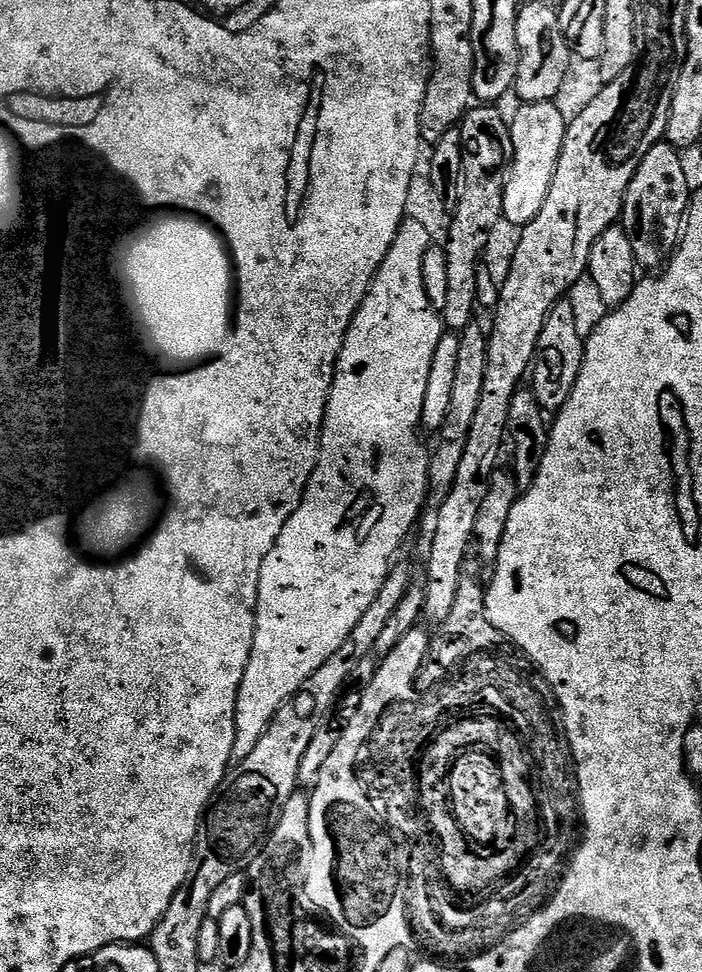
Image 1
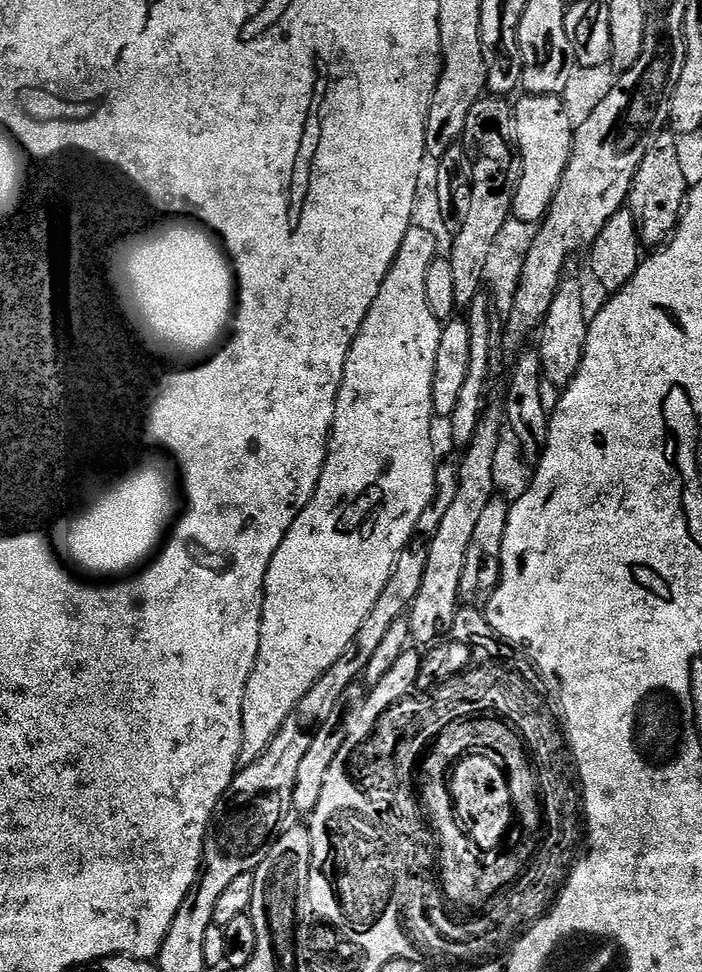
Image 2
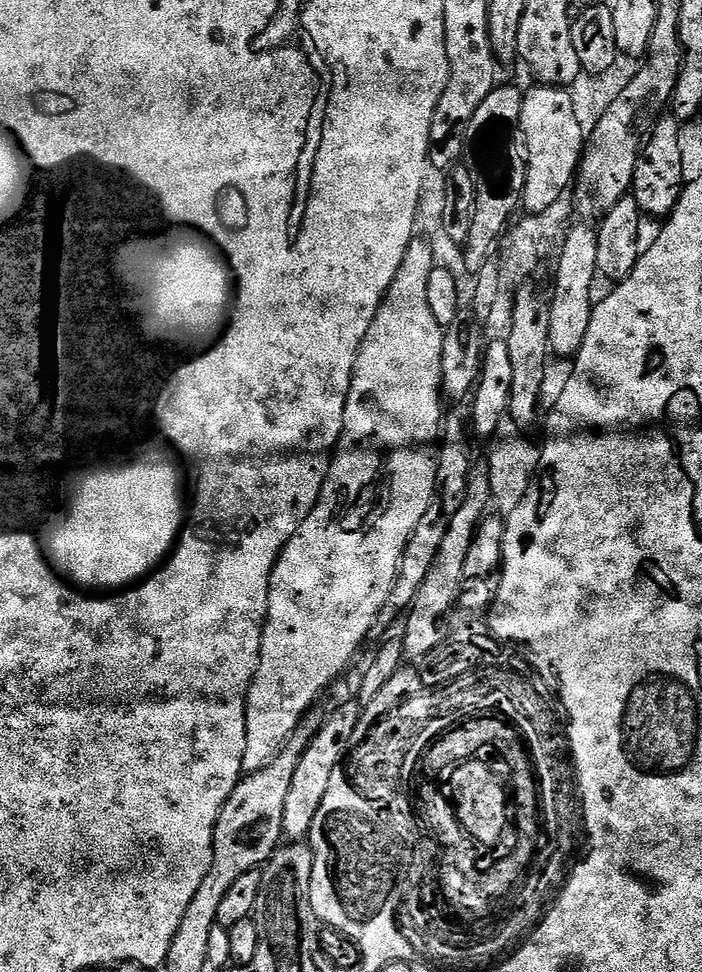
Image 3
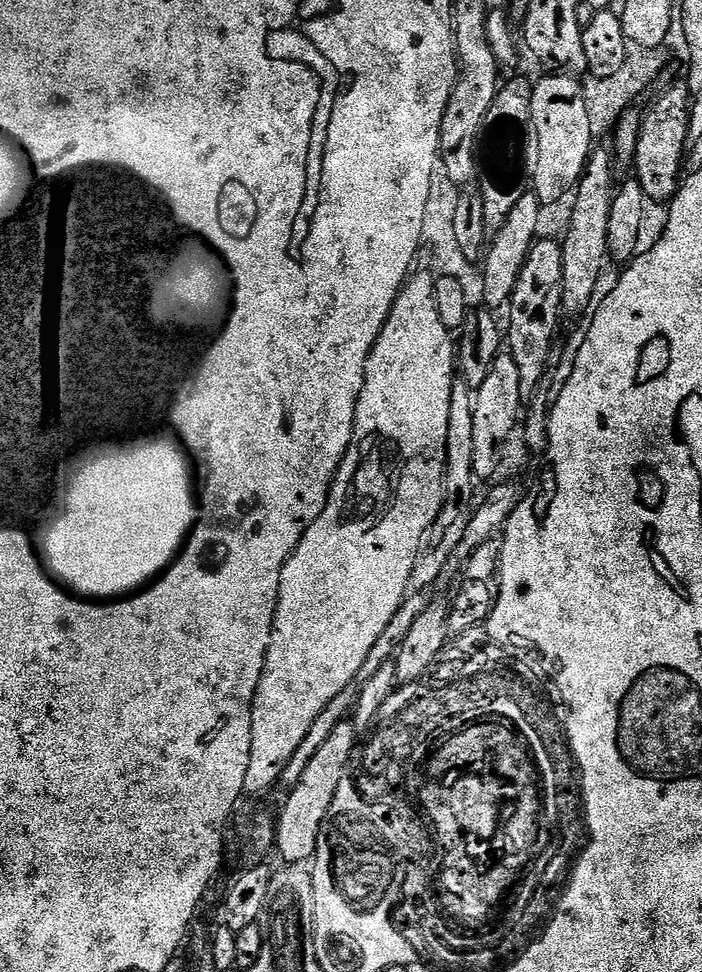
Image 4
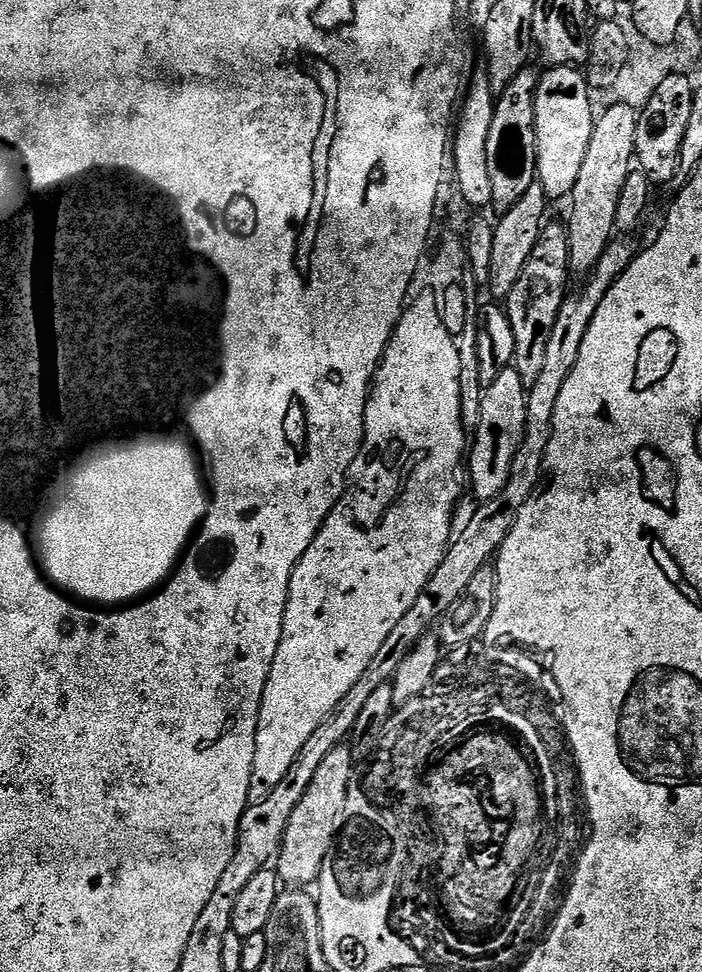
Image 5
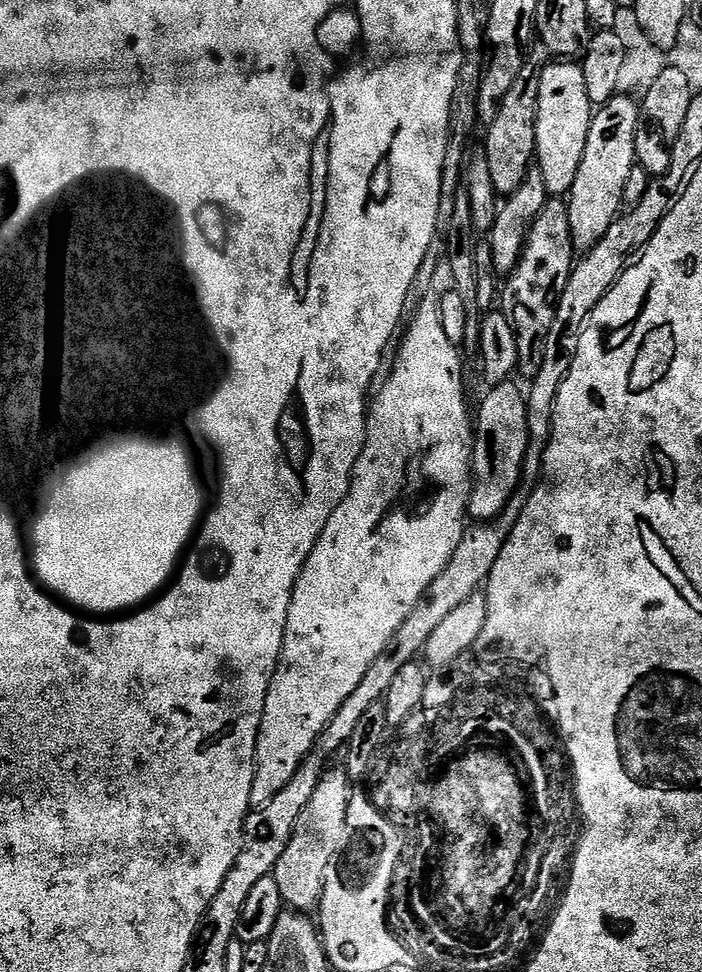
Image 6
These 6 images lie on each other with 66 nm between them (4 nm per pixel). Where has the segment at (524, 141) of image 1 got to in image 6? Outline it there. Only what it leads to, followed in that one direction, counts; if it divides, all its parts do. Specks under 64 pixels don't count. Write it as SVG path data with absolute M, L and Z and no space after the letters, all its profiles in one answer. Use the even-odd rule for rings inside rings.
M552 62L542 74L542 90L538 92L538 118L536 119L536 155L538 171L543 174L549 197L564 198L572 191L586 138L594 115L594 105L588 96L586 74L576 62Z

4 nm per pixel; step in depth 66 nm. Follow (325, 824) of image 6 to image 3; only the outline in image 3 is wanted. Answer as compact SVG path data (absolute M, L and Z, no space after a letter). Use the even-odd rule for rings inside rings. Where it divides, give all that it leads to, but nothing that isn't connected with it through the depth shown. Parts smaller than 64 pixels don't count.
M340 704L333 710L332 716L330 712L330 715L324 721L324 725L310 742L310 746L302 754L302 758L298 762L298 770L294 770L294 782L290 782L290 791L286 794L286 810L282 814L284 836L287 839L290 838L289 841L307 841L311 837L313 828L317 827L314 822L314 814L318 814L318 806L322 806L322 798L326 798L326 789L330 786L330 778L334 778L334 770L338 770L338 766L344 761L344 757L352 749L352 739L356 737L362 711L361 705L356 704Z

